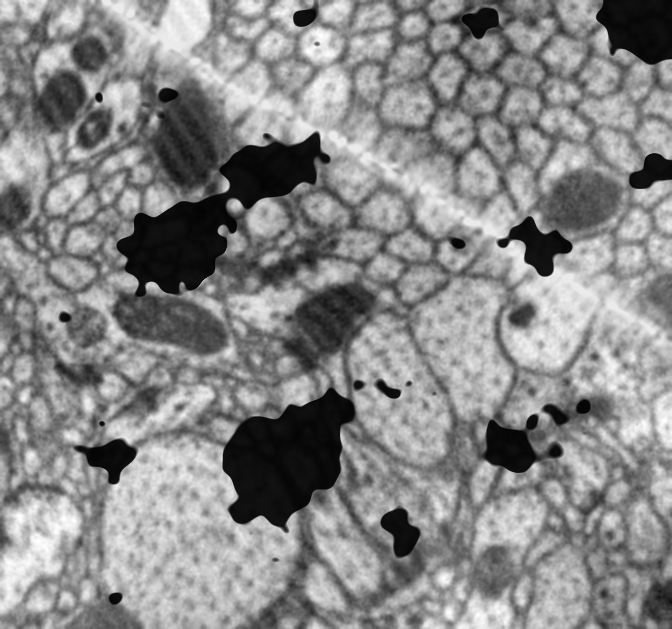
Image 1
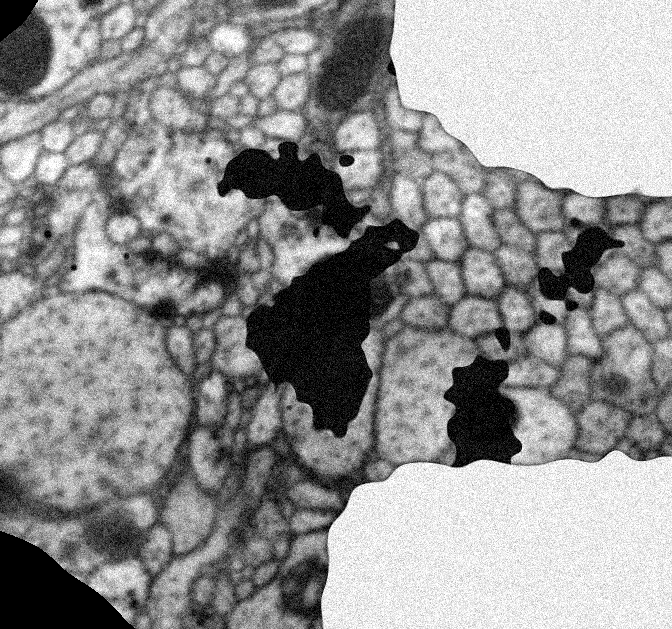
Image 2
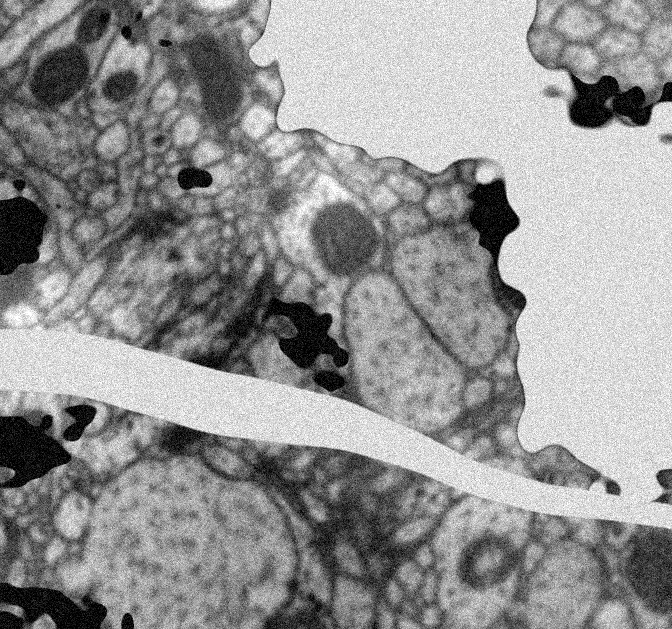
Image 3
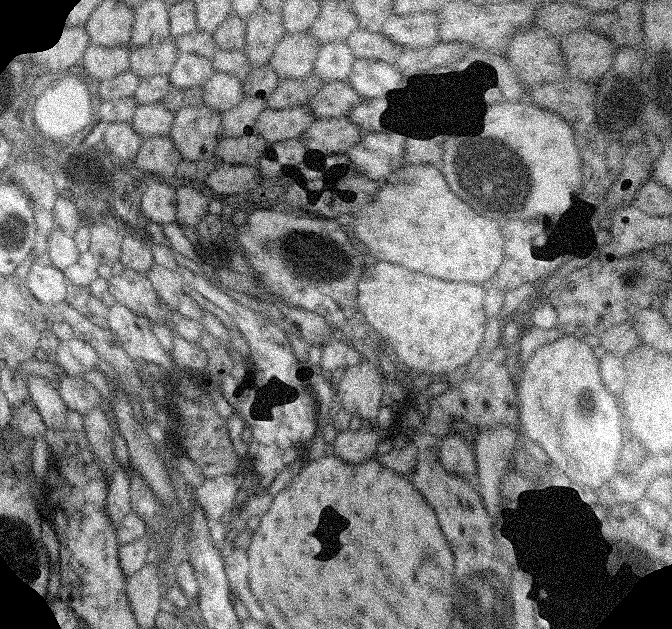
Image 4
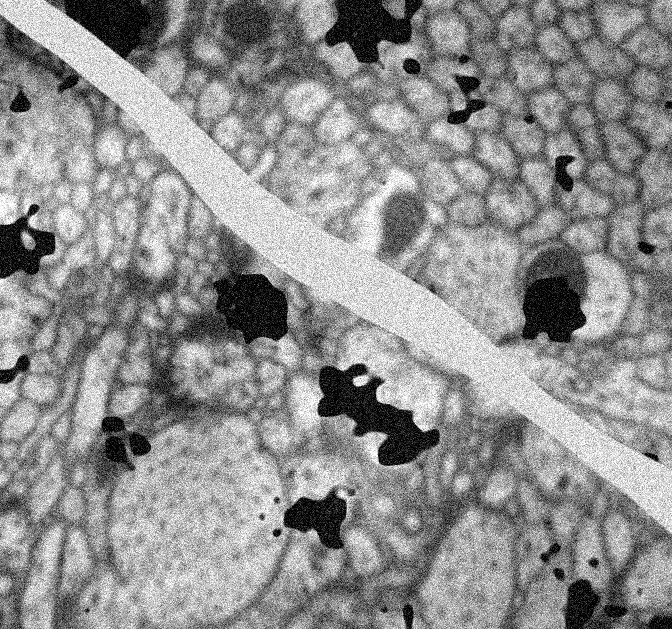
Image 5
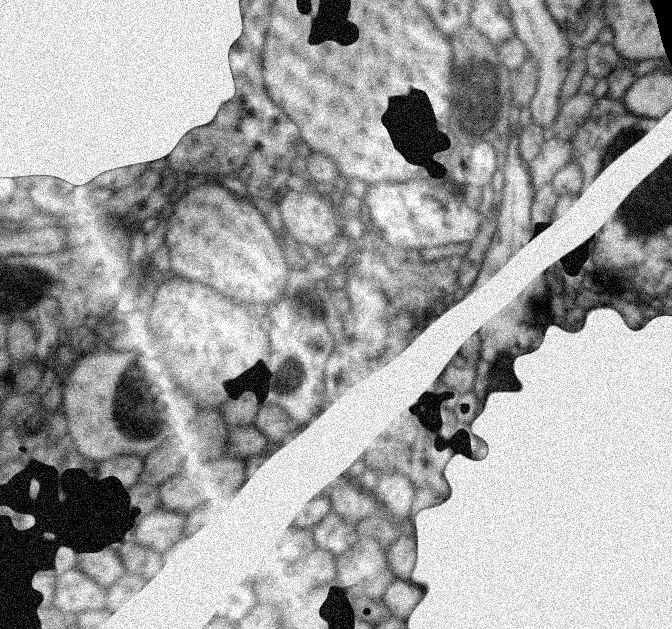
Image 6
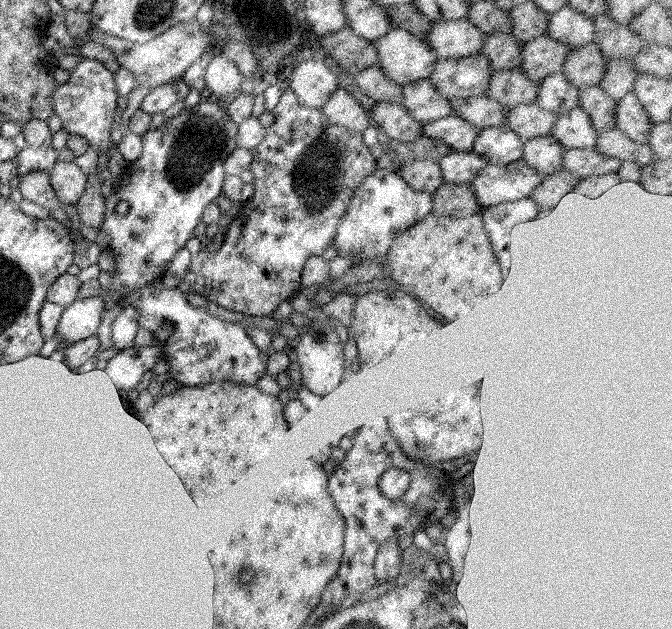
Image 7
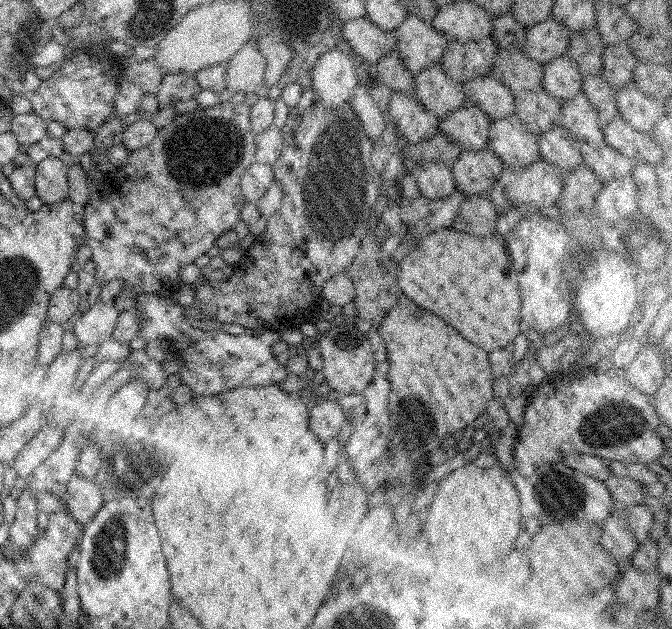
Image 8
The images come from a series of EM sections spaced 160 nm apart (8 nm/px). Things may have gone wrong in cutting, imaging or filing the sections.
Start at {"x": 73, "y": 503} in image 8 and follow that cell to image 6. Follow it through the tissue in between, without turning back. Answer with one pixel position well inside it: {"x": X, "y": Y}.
{"x": 485, "y": 18}

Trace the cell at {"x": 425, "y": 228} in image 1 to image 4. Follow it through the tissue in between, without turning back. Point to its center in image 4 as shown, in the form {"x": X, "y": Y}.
{"x": 335, "y": 135}

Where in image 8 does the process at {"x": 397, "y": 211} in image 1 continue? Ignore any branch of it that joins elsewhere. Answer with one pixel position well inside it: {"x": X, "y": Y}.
{"x": 471, "y": 128}

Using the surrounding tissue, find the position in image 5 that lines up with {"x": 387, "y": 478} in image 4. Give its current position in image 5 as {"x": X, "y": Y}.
{"x": 268, "y": 481}

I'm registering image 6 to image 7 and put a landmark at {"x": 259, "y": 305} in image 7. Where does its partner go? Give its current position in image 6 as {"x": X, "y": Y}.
{"x": 384, "y": 265}

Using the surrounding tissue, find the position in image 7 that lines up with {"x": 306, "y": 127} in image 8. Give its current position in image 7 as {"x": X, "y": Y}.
{"x": 295, "y": 113}

